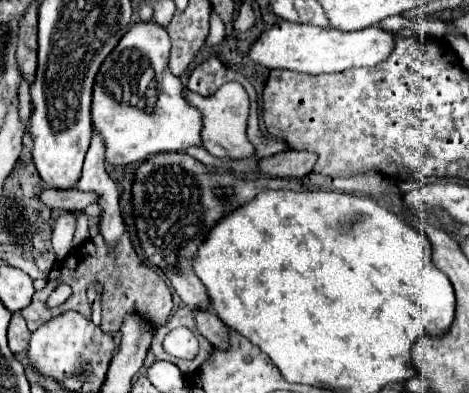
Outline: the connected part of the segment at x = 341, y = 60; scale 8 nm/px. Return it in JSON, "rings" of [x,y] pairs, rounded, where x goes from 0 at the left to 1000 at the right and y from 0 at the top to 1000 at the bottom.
{"rings":[[[597,56],[563,76],[563,87],[533,122],[533,148],[567,173],[610,173],[648,188],[691,188],[691,183],[733,183],[768,168],[802,168],[819,158],[836,127],[840,127],[840,87],[806,66],[789,66],[763,81],[729,81],[716,71]]]}

